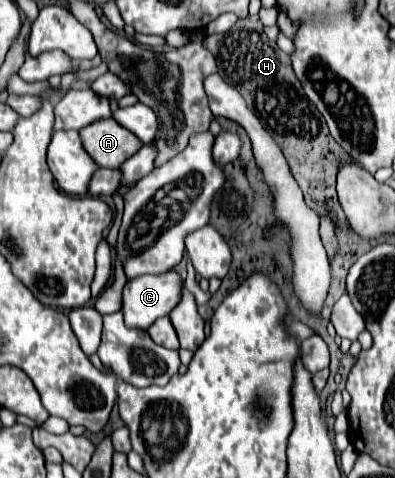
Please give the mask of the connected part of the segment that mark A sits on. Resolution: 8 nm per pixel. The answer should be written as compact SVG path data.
M114 117L100 119L100 123L90 123L80 131L84 149L100 167L120 167L128 157L132 157L144 143L126 131Z

